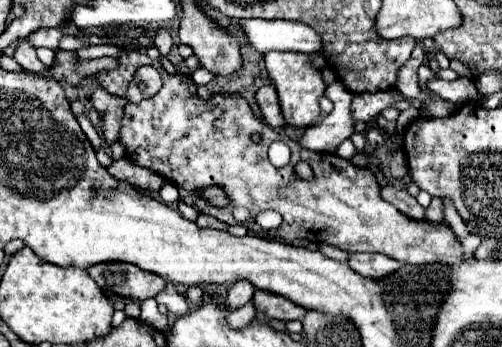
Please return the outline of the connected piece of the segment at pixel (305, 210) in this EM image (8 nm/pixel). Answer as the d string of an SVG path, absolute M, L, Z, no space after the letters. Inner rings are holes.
M120 50L118 52L118 68L114 70L100 70L92 76L92 82L96 82L100 88L104 88L108 94L112 96L124 96L128 86L132 84L136 70L140 66L154 66L158 68L158 72L162 74L162 88L156 96L142 100L138 104L126 104L124 106L124 116L122 116L122 128L120 128L120 144L126 150L126 156L136 164L136 166L144 166L148 170L152 170L154 174L162 176L168 182L174 182L178 192L180 192L180 200L186 202L188 206L196 208L200 214L210 214L214 218L220 220L220 216L224 214L226 222L234 222L230 216L230 210L220 212L220 208L214 208L210 204L206 204L202 198L194 196L196 190L208 188L208 186L220 186L226 196L230 198L230 208L236 206L244 206L250 210L250 218L244 222L250 232L256 234L256 224L254 224L254 216L262 210L276 210L282 214L282 224L274 230L274 238L280 238L284 242L300 238L300 240L310 240L310 242L324 242L324 244L332 244L344 252L380 252L386 254L398 262L404 264L446 264L446 266L456 266L460 262L464 262L464 252L462 252L462 244L458 240L458 236L454 234L454 230L442 222L420 222L420 220L412 220L406 214L402 214L400 210L396 210L392 204L388 204L386 200L380 198L380 186L376 182L376 176L372 174L370 168L360 168L354 166L350 160L344 160L336 154L330 152L312 152L312 150L304 150L298 142L290 140L284 132L278 132L276 128L264 124L260 118L254 116L250 104L240 96L240 94L212 94L212 98L206 102L198 96L196 92L196 84L192 82L192 78L188 74L176 72L176 74L168 74L160 62L152 60L146 52L126 52ZM252 132L262 132L262 142L252 142L250 134ZM274 140L284 140L290 150L292 150L292 160L284 166L284 168L274 168L268 160L268 146ZM306 160L314 172L312 180L302 180L296 176L294 166Z

